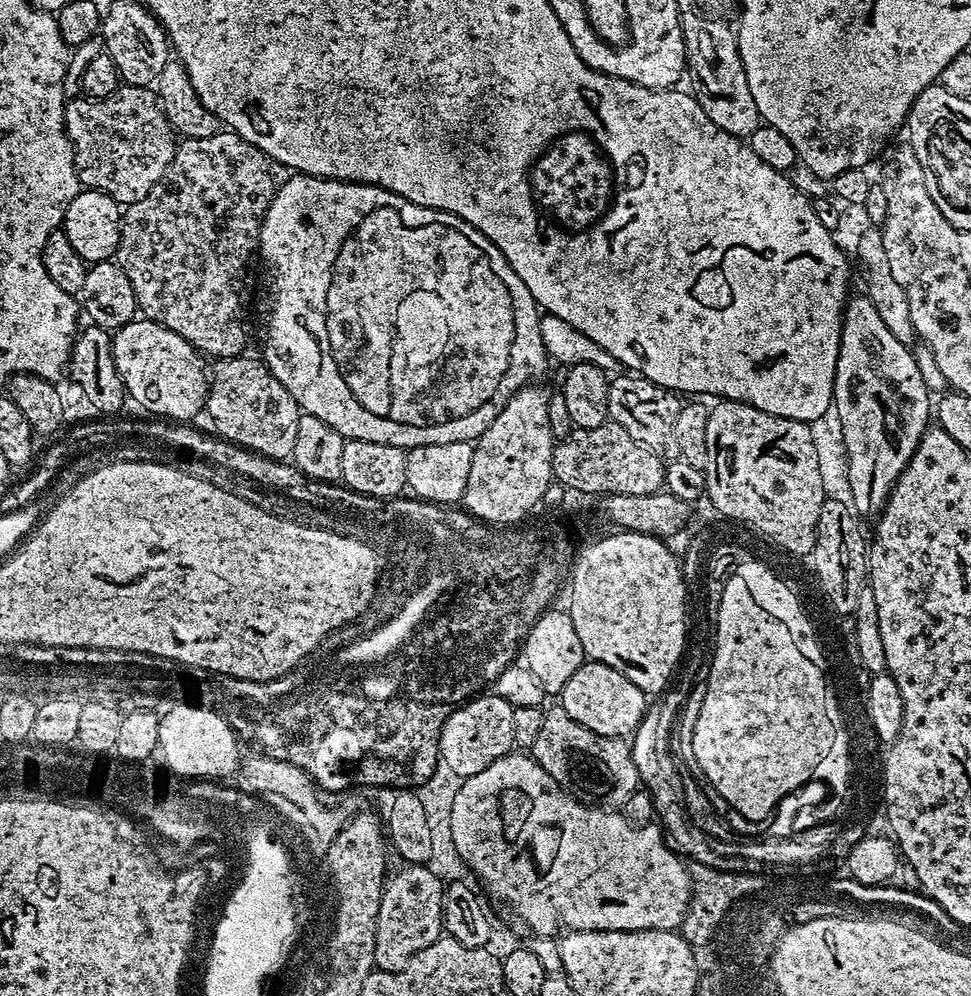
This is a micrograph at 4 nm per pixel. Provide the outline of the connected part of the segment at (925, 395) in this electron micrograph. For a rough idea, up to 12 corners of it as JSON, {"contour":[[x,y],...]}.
{"contour":[[849,295],[832,387],[850,503],[884,511],[930,427],[913,349]]}

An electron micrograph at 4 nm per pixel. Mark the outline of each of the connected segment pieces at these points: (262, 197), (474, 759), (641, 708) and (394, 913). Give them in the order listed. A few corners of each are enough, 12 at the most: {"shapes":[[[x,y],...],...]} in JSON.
{"shapes":[[[231,130],[181,139],[122,212],[143,319],[245,355],[278,187]],[[495,694],[461,703],[440,759],[460,777],[513,751],[513,706]],[[595,662],[574,670],[559,707],[594,734],[635,733],[646,693]],[[423,864],[384,885],[374,962],[397,972],[444,932]]]}

